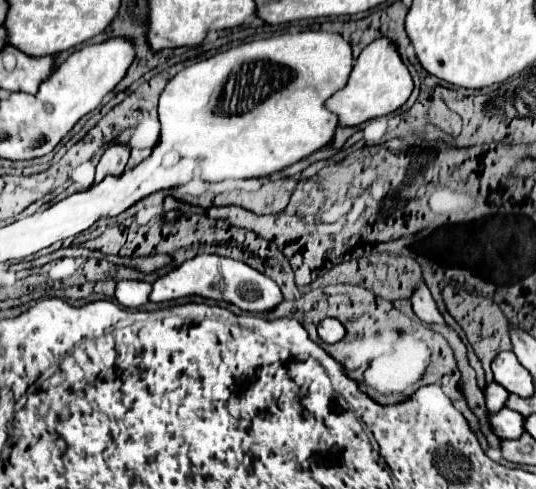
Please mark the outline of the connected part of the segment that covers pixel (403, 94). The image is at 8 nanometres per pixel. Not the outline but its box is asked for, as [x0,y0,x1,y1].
[327,38,413,128]

